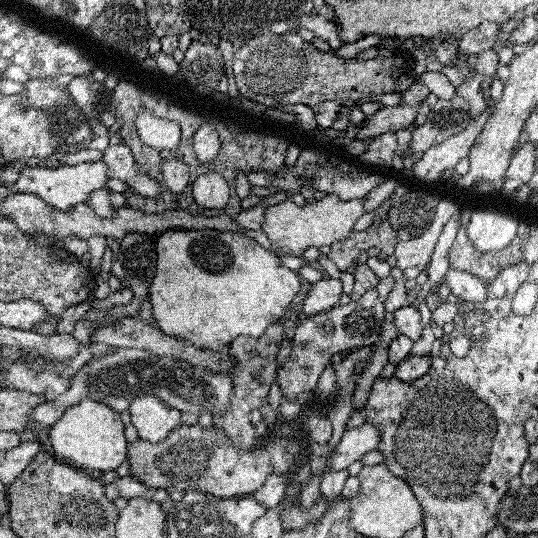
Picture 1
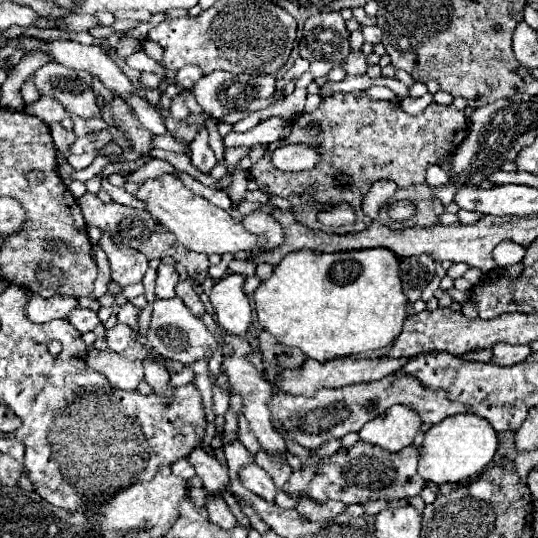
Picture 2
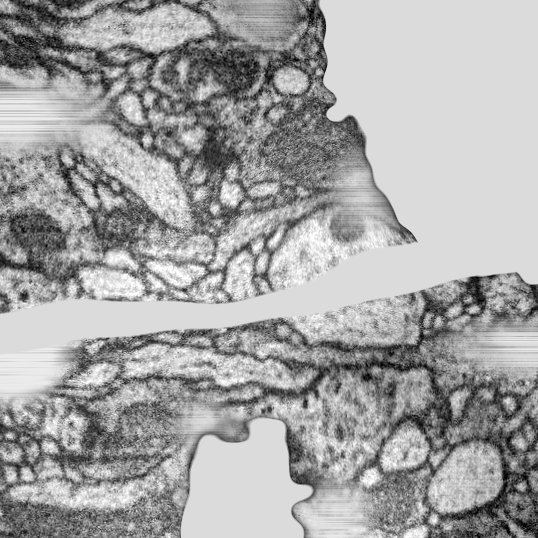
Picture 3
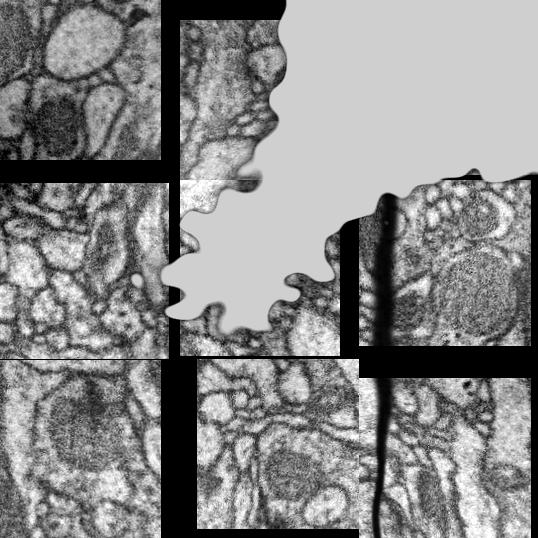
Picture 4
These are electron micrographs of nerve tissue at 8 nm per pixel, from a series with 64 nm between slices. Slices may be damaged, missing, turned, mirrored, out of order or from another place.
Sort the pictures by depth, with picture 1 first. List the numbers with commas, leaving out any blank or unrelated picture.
1, 2, 4, 3

